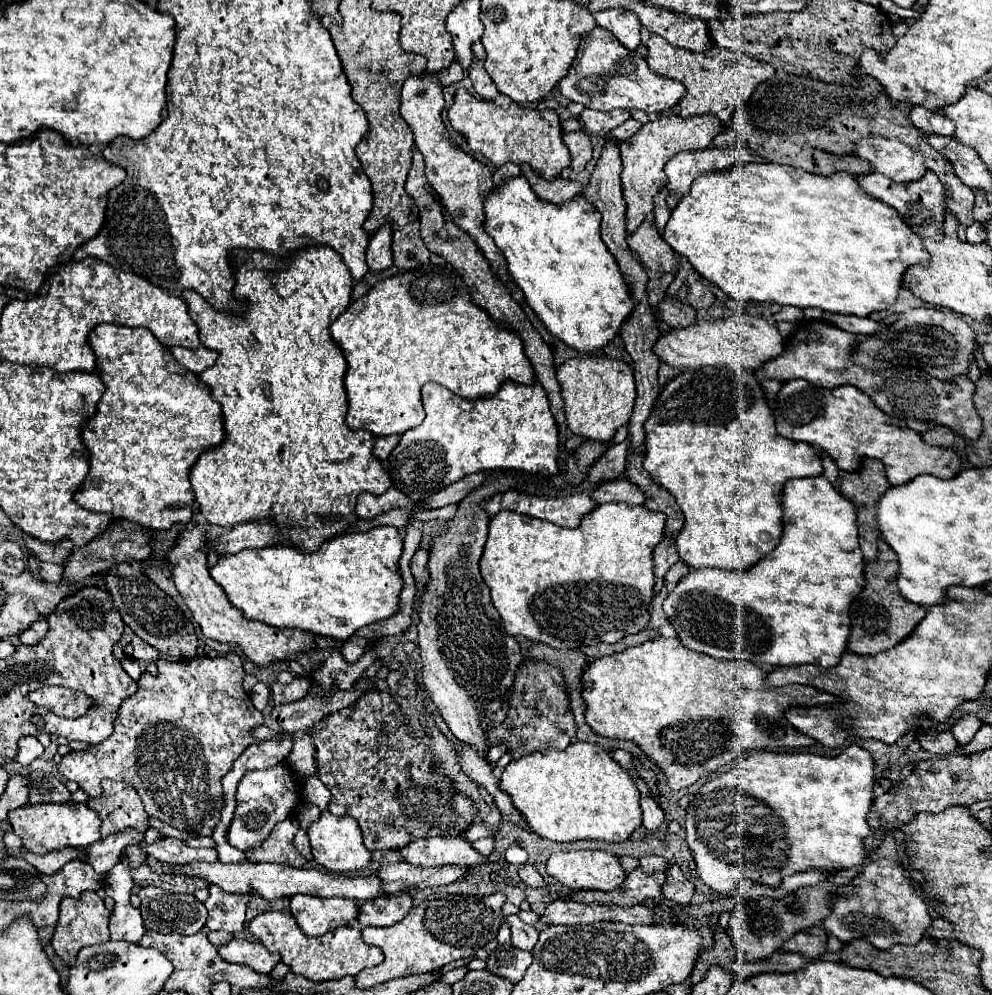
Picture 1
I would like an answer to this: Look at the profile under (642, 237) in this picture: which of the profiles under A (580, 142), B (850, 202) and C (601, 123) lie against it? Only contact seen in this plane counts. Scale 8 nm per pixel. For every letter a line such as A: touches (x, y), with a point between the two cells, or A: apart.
A: apart
B: touches (668, 244)
C: apart

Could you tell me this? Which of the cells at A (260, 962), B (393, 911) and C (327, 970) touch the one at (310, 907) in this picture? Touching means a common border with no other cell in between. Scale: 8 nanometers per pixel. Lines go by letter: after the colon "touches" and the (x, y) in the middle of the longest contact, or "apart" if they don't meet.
A: apart
B: touches (359, 911)
C: touches (308, 934)

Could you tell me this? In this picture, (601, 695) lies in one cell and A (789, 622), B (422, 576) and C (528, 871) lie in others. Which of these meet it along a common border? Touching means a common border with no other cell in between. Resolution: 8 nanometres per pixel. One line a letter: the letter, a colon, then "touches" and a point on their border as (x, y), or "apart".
A: touches (713, 656)
B: apart
C: apart

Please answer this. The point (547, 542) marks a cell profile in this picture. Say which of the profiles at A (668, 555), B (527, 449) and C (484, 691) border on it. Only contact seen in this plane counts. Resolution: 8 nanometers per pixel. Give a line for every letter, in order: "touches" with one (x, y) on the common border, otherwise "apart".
A: touches (653, 567)
B: apart
C: touches (488, 587)

